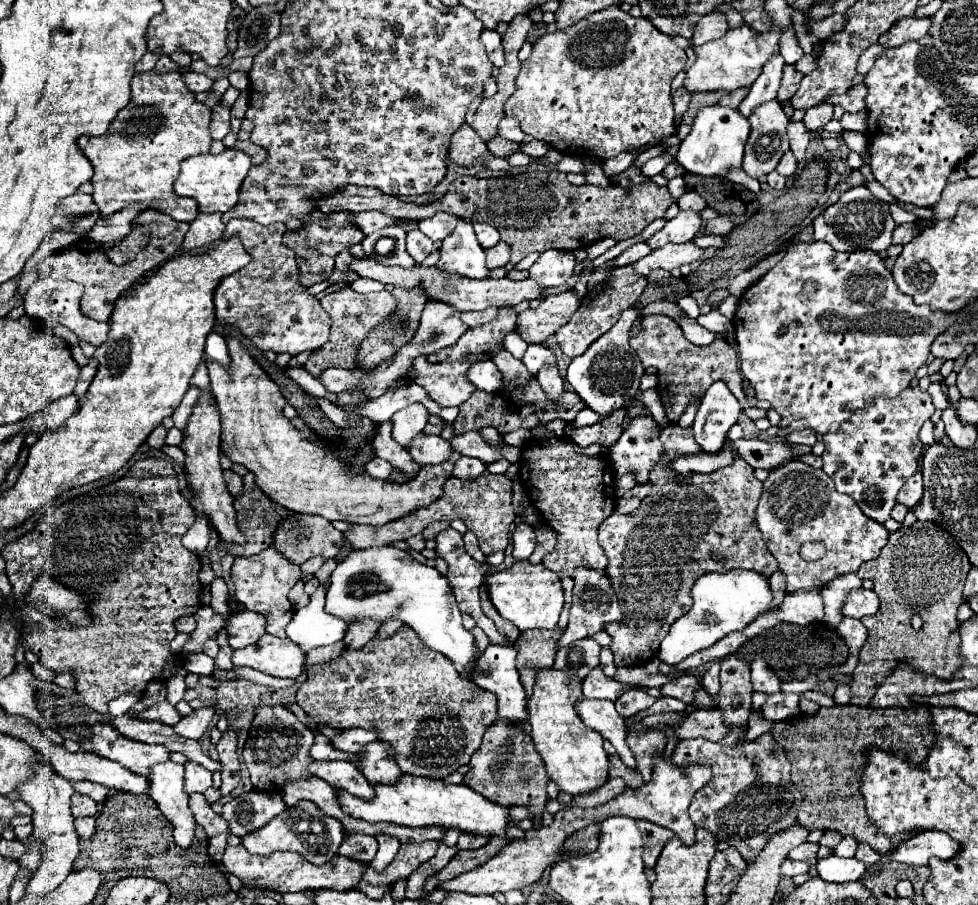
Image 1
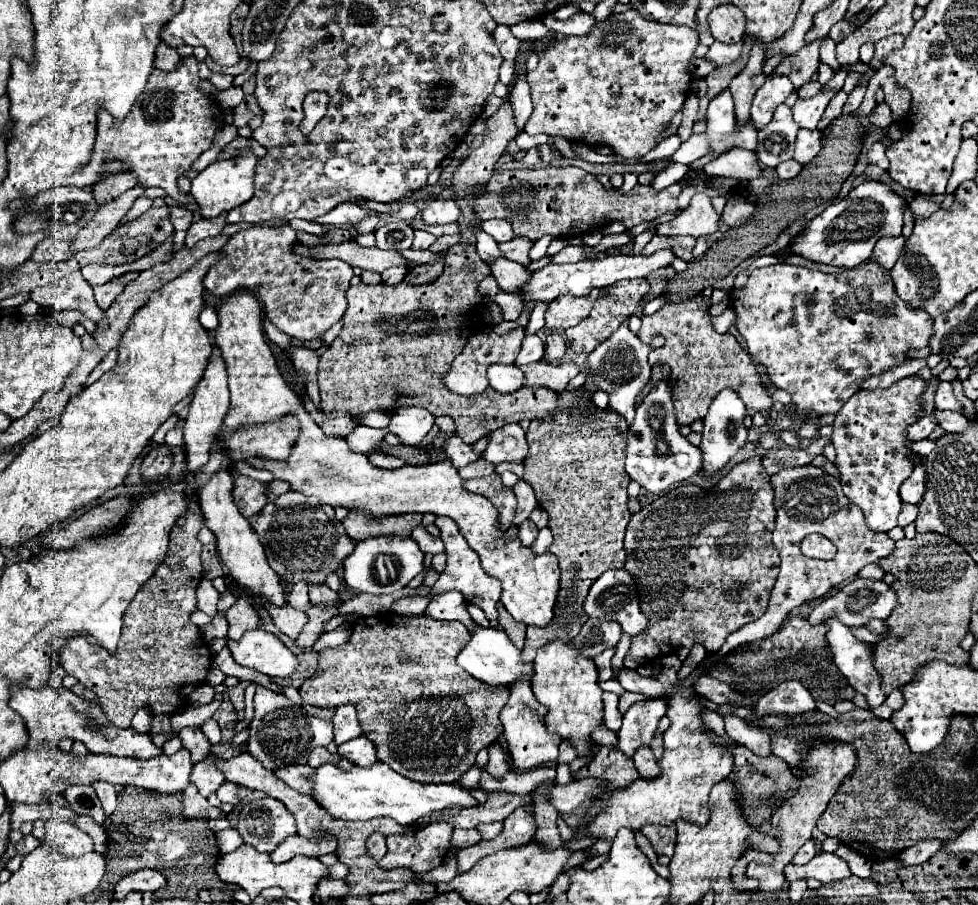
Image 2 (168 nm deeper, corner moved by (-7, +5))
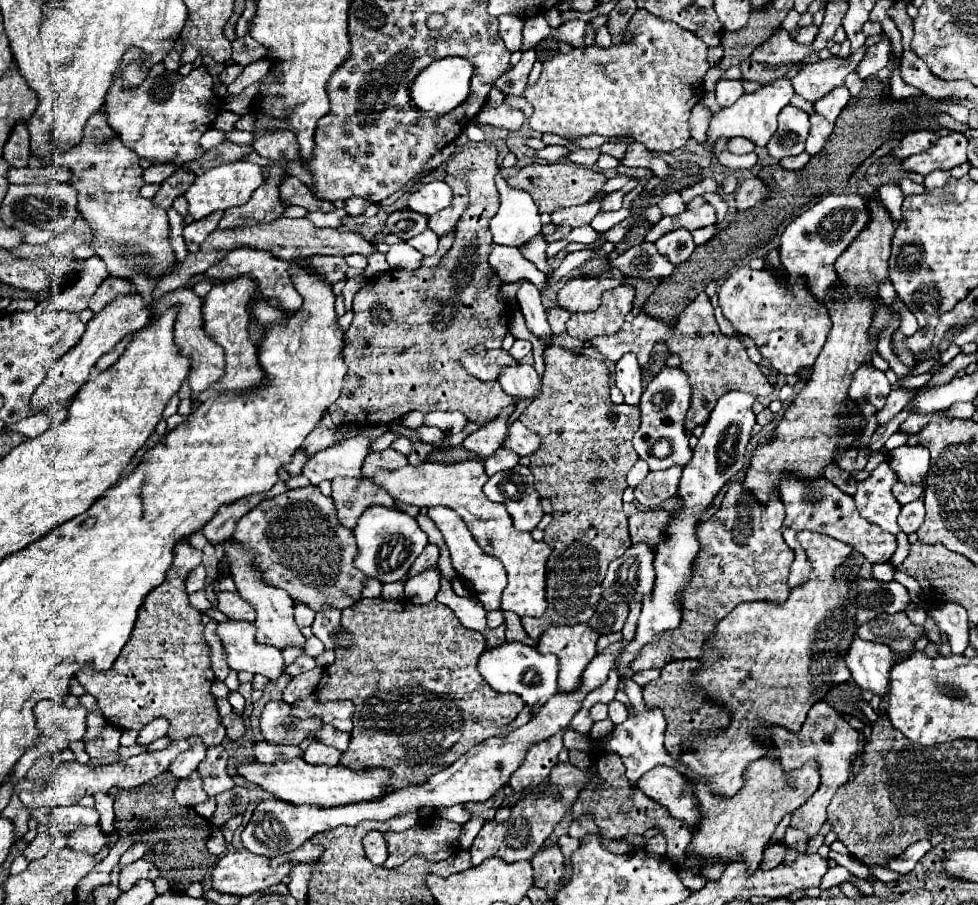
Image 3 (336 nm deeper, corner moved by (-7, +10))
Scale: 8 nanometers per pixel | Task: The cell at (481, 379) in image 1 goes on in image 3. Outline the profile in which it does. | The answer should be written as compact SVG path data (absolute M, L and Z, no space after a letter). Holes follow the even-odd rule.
M519 364L515 368L503 370L503 374L499 376L499 384L509 396L515 398L515 404L523 400L533 402L535 398L541 396L541 378L535 372L535 368L527 364Z

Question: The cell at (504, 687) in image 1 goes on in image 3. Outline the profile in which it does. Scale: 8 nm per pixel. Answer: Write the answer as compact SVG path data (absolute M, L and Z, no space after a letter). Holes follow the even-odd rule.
M563 732L555 734L547 742L535 744L529 748L525 762L513 772L509 786L513 788L515 794L529 792L543 784L549 778L551 768L557 764L557 754L563 750Z

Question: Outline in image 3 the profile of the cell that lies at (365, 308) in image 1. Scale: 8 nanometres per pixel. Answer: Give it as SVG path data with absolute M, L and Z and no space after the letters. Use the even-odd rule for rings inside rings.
M481 144L481 146L473 146L473 148L461 148L459 154L453 156L453 166L451 166L451 158L445 166L445 172L449 176L457 176L457 178L463 178L467 180L469 184L469 206L467 210L461 214L457 226L455 226L455 242L453 242L453 248L445 254L445 258L435 266L435 268L417 268L417 270L387 270L371 280L367 280L367 284L361 288L361 292L355 296L353 300L353 310L355 310L355 318L351 322L351 326L347 328L345 332L345 348L343 348L343 356L345 356L345 362L347 362L347 378L345 378L345 388L343 388L343 394L339 396L339 400L335 400L331 406L329 406L329 416L333 418L335 424L365 424L365 426L389 426L391 422L397 422L397 418L403 418L407 412L411 410L419 410L419 412L433 412L433 410L443 410L443 412L453 412L453 410L459 410L463 414L467 414L467 418L471 422L479 422L481 426L485 426L487 422L491 422L491 418L495 418L495 414L499 414L499 410L503 406L509 406L509 404L515 404L513 398L507 398L507 394L503 392L501 384L499 382L481 382L473 376L469 376L461 364L461 356L463 352L469 348L469 346L477 346L477 344L485 344L489 348L501 348L501 342L505 338L505 334L509 332L509 304L501 298L501 278L491 270L489 266L489 254L491 254L491 248L493 248L493 240L491 240L491 232L489 232L489 220L493 218L493 214L497 212L499 208L499 194L497 194L497 188L495 188L495 176L499 172L499 164L497 164L497 150L495 146L491 144Z

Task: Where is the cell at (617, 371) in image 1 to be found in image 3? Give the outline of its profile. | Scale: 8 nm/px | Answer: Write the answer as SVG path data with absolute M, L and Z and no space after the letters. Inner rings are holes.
M627 354L627 356L623 356L617 362L615 384L623 392L625 404L639 406L641 392L643 392L643 386L641 386L641 366L637 364L637 358L633 354Z

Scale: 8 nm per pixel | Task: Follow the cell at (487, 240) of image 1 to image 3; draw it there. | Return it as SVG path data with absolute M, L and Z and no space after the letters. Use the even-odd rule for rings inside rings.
M501 174L497 176L497 190L501 194L501 206L489 226L493 242L519 248L541 232L539 210L525 190L511 188Z

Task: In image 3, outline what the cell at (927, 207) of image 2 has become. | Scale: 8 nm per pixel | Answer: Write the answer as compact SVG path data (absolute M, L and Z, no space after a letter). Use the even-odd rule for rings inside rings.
M937 170L937 172L931 172L925 176L925 188L943 188L945 182L949 180L951 172L945 172L945 170Z

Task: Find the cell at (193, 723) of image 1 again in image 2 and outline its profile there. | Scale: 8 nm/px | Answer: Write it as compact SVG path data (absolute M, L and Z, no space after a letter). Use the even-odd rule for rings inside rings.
M185 727L181 733L181 743L185 749L193 751L191 753L191 761L197 763L197 761L203 761L207 755L209 755L209 741L205 737L205 733L199 729L199 727Z

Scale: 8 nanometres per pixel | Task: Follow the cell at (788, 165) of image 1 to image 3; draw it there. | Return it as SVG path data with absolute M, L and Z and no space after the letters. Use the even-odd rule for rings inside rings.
M813 114L811 116L811 132L809 132L809 138L805 142L805 150L809 154L817 154L823 150L829 134L833 130L833 124L829 120L825 120L823 116L819 114Z

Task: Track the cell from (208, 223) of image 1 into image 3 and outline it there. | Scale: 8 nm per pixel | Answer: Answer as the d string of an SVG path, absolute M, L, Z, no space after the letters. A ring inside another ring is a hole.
M209 214L207 218L201 218L201 220L195 220L191 224L185 226L183 230L183 238L187 244L201 244L213 230L217 230L217 224L221 220L223 214Z

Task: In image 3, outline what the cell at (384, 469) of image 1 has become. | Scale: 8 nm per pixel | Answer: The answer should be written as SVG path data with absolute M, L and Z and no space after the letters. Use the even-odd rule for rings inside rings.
M387 448L383 452L367 454L367 458L363 462L363 476L371 478L377 470L399 470L403 466L407 466L407 456Z

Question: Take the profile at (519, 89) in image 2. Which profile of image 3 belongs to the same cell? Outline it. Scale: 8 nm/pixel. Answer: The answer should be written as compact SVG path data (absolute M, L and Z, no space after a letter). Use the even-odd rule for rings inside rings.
M529 48L529 50L523 50L523 56L519 60L519 64L515 64L513 68L509 68L497 82L495 86L507 94L507 96L521 96L527 88L527 76L531 72L535 64L535 50Z

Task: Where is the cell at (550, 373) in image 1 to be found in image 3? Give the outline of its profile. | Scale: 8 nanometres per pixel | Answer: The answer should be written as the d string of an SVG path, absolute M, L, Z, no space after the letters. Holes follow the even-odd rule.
M561 306L549 308L549 322L551 322L551 328L553 328L553 334L555 334L555 336L565 334L565 322L567 322L569 316L571 316L571 312L563 310Z

